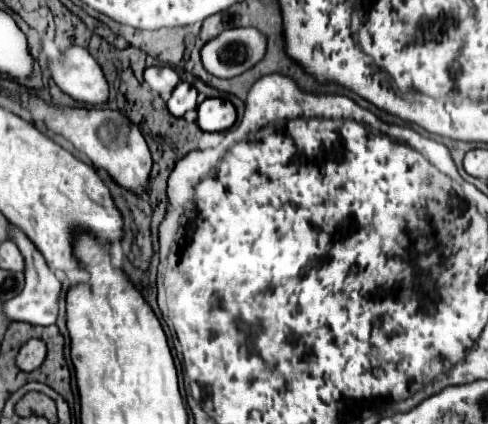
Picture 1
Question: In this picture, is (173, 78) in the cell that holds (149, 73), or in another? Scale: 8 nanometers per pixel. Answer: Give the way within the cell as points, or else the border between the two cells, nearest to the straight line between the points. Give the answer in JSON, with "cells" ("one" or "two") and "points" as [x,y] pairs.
{"cells":"one","points":[[165,83]]}

